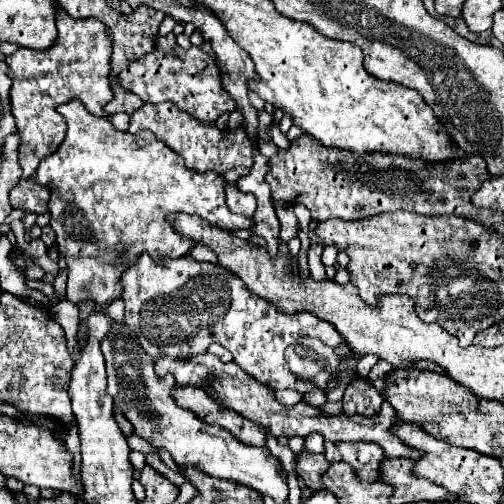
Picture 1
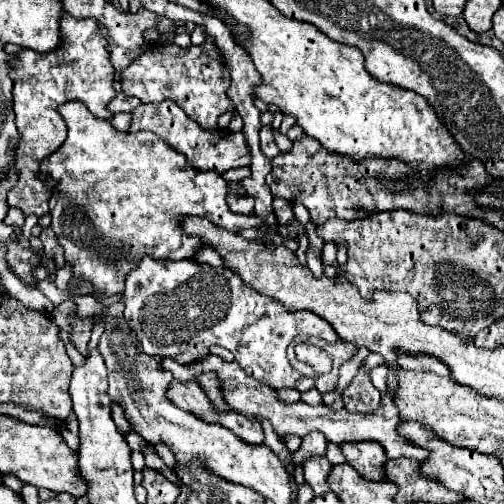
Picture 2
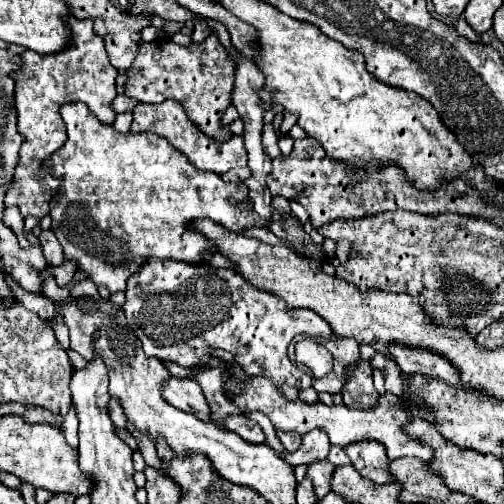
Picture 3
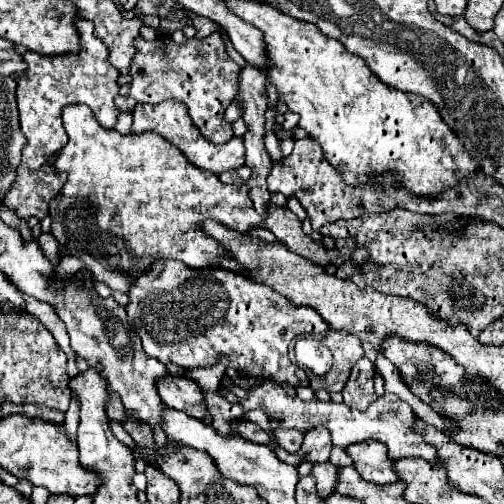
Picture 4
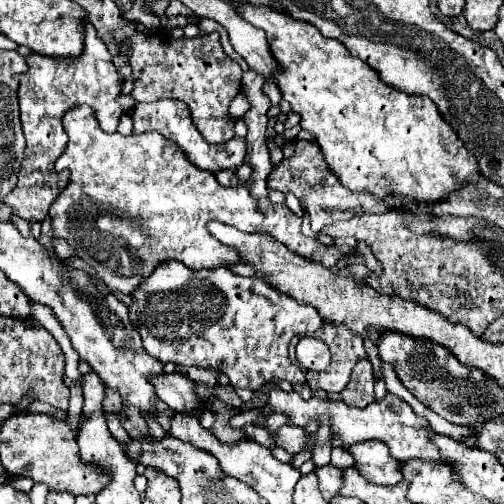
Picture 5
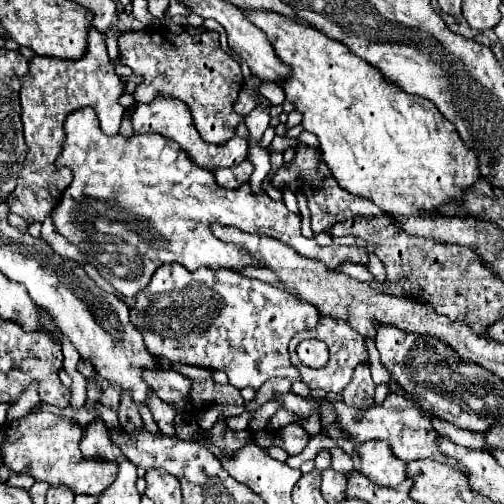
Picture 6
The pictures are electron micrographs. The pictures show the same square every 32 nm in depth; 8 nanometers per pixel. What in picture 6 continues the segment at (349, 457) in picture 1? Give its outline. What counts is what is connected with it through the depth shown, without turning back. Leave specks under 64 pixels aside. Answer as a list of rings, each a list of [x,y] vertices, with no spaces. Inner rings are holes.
[[[368,440],[356,446],[356,452],[362,460],[362,474],[378,486],[398,486],[404,476],[404,462],[392,456],[388,444],[380,440]]]

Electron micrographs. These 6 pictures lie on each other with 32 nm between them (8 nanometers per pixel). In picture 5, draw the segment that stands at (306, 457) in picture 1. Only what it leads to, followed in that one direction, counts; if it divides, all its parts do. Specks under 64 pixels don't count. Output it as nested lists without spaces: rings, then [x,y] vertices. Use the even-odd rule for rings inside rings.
[[[332,464],[328,466],[316,466],[314,474],[318,476],[318,482],[320,482],[320,494],[324,496],[324,500],[332,500],[332,496],[338,496],[338,490],[340,490],[340,470],[334,468]]]

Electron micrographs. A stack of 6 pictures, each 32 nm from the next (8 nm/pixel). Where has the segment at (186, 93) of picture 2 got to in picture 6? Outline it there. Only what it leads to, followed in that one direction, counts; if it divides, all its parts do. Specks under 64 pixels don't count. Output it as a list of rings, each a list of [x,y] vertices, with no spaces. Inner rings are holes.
[[[164,28],[128,32],[120,36],[118,48],[122,64],[130,66],[132,72],[142,78],[132,94],[136,102],[152,102],[158,96],[178,98],[188,104],[194,126],[206,142],[226,144],[234,136],[236,126],[244,120],[232,112],[232,104],[242,90],[242,70],[240,64],[220,48],[218,32],[202,32],[196,36],[186,32],[174,36]]]

